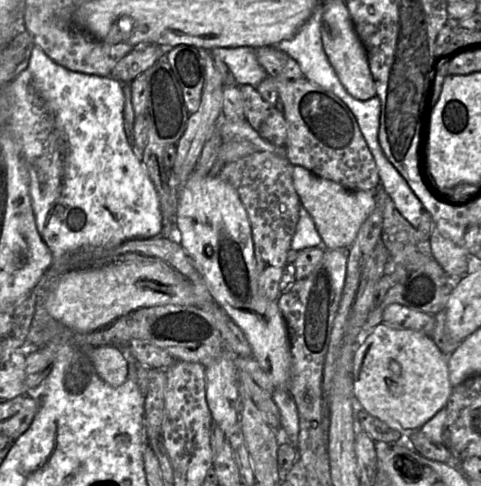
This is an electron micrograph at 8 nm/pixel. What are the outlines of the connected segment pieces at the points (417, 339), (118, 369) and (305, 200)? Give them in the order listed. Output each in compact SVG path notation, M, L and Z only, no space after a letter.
M380 323L368 333L354 353L353 394L358 409L365 410L399 431L420 430L438 411L446 407L453 388L449 380L447 356L423 332L396 329Z
M100 345L89 350L90 359L98 375L109 385L117 387L128 377L128 362L117 345Z
M298 165L293 168L292 178L301 205L312 217L315 227L323 240L323 247L325 249L347 250L354 242L365 220L376 209L374 193L350 191L342 185L319 177Z

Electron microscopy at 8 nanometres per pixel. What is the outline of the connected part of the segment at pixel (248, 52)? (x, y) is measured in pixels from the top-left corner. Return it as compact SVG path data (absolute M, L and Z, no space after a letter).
M251 47L223 48L210 50L213 57L219 57L229 68L237 85L251 85L256 88L267 77L266 71L257 61L256 49Z

